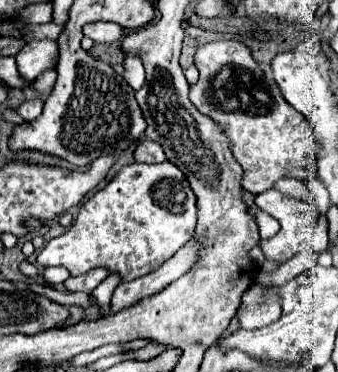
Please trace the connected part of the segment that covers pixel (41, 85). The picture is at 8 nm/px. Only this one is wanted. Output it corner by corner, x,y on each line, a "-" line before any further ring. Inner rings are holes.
45,71
43,75
39,75
35,81
33,81
33,87
39,91
39,93
43,93
43,95
47,95
51,89
53,89
53,83
55,83
55,71

